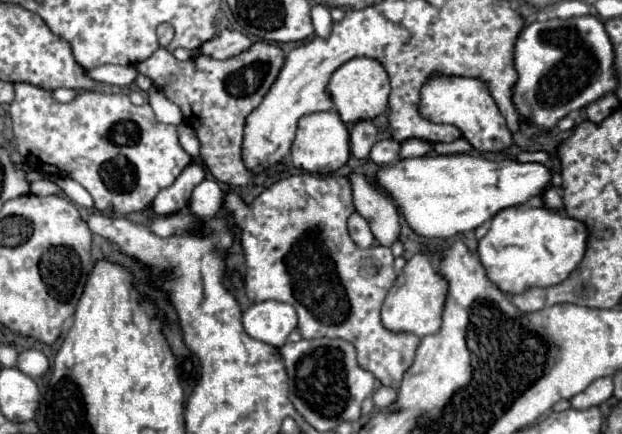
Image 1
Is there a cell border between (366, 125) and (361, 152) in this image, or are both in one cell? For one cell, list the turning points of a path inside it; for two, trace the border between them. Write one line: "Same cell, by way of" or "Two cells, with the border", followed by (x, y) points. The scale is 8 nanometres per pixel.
Same cell, by way of (360, 129)

